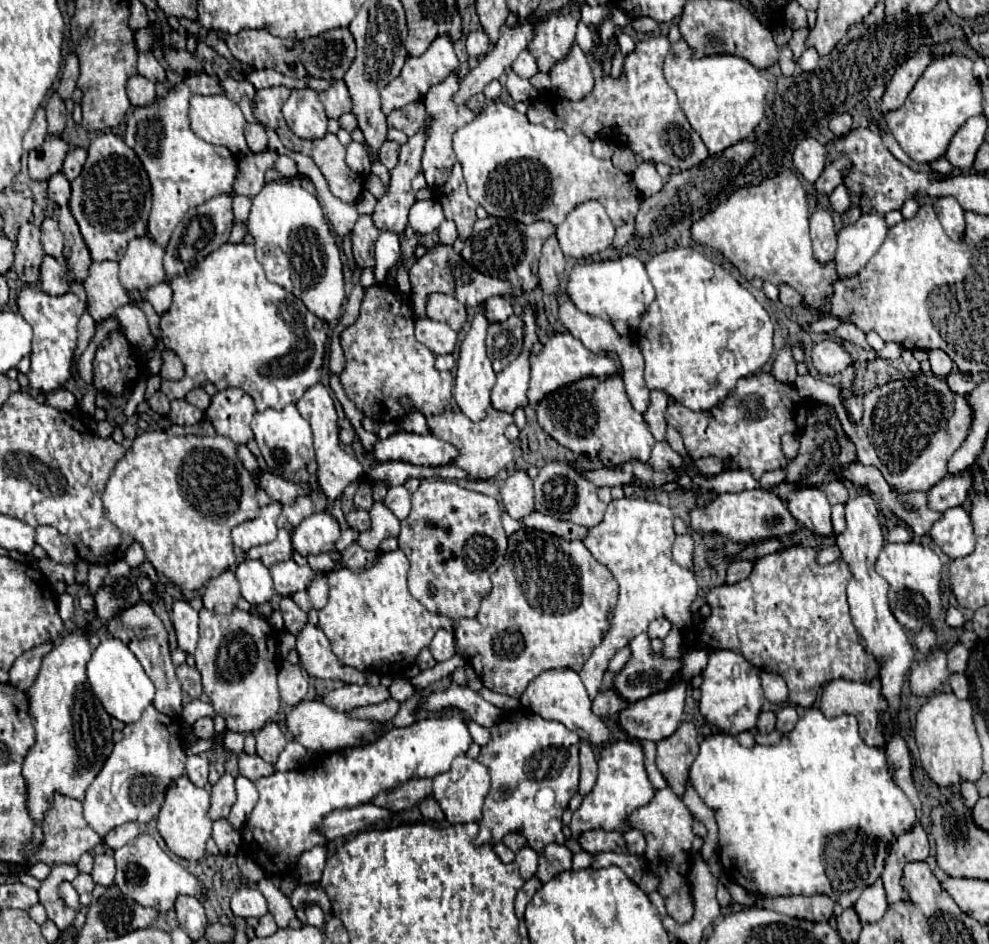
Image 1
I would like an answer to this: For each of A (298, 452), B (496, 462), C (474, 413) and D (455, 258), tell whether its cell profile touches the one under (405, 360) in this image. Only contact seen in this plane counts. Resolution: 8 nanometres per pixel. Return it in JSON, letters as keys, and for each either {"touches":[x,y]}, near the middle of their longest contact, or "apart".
{"A":"apart","B":{"touches":[436,414]},"C":{"touches":[453,386]},"D":{"touches":[411,308]}}

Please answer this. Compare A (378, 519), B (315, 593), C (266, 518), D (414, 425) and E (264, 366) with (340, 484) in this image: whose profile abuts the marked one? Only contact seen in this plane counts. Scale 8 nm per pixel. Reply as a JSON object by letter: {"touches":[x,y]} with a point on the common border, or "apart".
{"A":"apart","B":"apart","C":"apart","D":"apart","E":{"touches":[306,390]}}

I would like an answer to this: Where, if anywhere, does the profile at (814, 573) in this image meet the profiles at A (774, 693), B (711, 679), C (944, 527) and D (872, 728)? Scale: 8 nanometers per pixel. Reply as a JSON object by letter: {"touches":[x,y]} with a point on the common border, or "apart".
{"A":{"touches":[780,677]},"B":{"touches":[739,653]},"C":"apart","D":{"touches":[844,679]}}

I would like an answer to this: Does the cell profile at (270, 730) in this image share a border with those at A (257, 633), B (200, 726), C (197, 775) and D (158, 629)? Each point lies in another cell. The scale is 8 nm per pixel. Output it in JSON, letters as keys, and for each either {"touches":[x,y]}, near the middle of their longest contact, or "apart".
{"A":{"touches":[262,726]},"B":"apart","C":"apart","D":"apart"}

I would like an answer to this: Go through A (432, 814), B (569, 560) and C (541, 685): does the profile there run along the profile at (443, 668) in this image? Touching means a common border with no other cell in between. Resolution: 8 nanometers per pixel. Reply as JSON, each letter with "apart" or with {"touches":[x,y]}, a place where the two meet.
{"A":"apart","B":{"touches":[462,657]},"C":"apart"}

